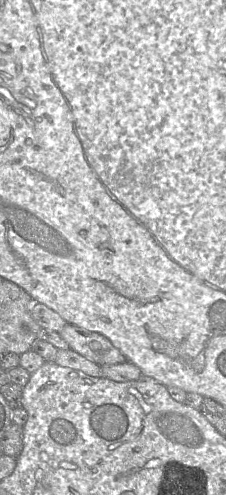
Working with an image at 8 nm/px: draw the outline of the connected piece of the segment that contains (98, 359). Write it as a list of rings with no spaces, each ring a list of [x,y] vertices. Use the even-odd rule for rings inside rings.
[[[68,323],[59,334],[68,343],[71,350],[100,366],[126,361],[123,353],[100,333]]]

